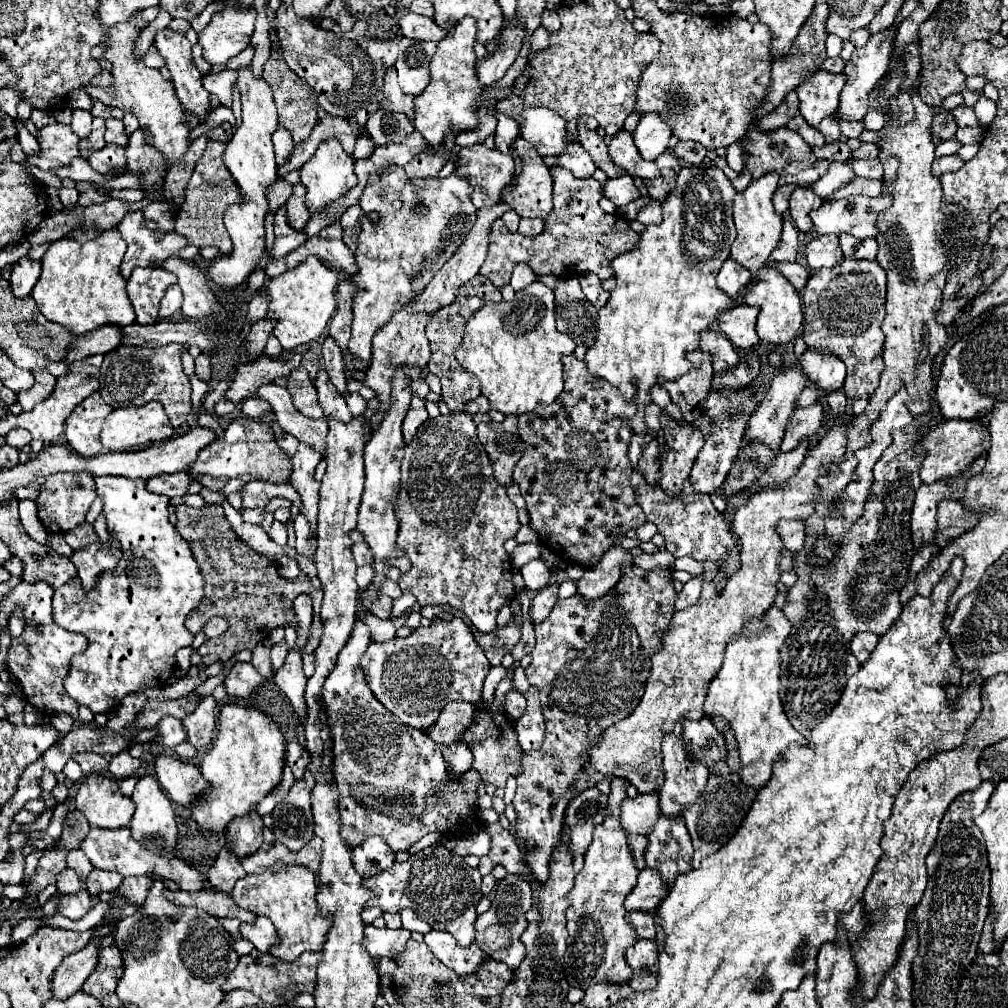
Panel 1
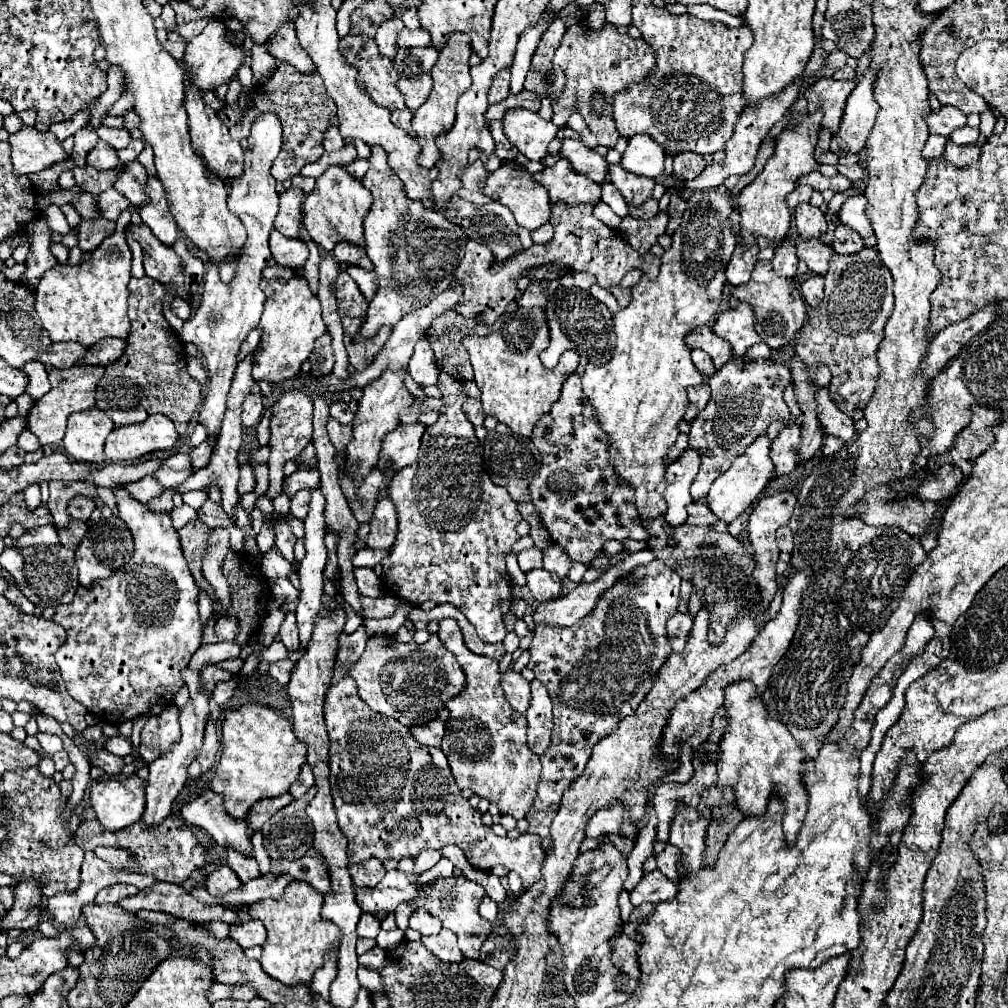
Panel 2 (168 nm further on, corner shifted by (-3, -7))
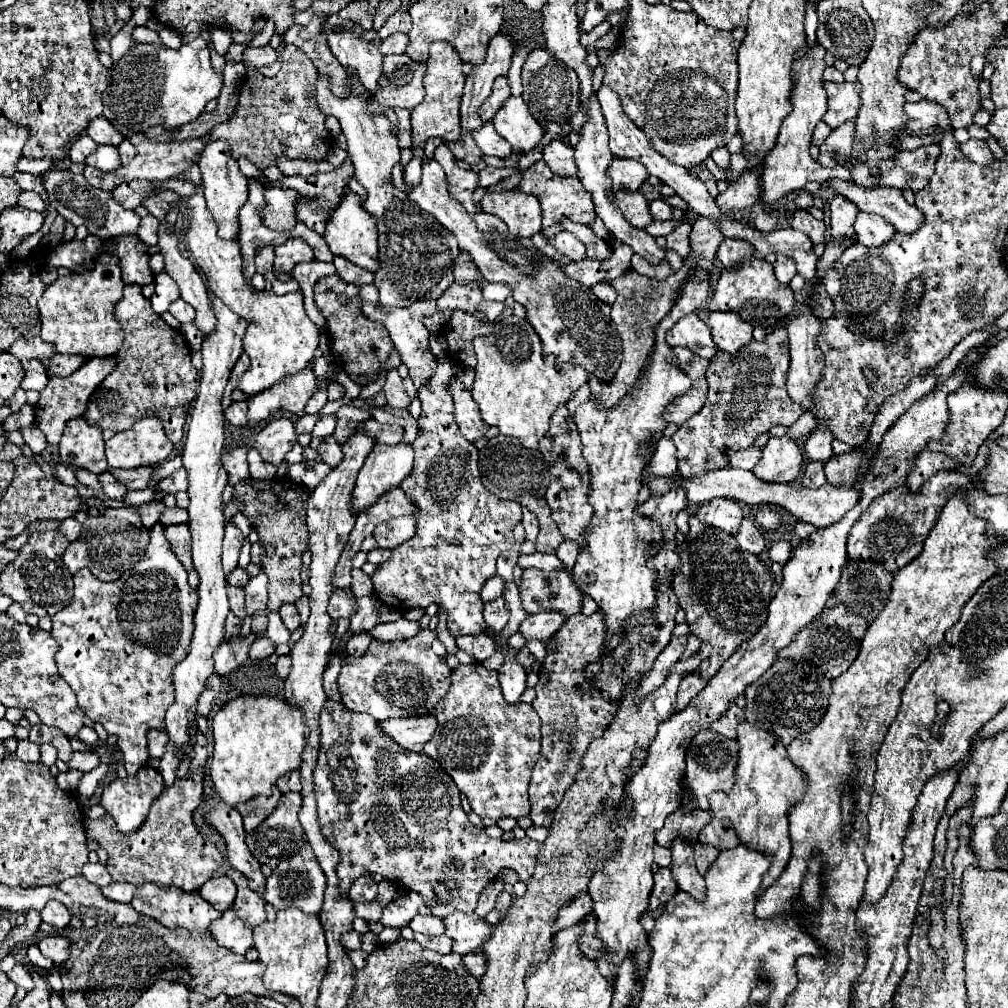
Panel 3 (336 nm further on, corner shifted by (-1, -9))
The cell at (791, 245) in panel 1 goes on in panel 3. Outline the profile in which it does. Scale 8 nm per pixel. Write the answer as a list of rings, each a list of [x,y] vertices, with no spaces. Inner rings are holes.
[[[767,255],[765,261],[769,261],[775,269],[775,277],[779,283],[789,283],[795,275],[795,263],[793,259],[785,257],[785,255]]]

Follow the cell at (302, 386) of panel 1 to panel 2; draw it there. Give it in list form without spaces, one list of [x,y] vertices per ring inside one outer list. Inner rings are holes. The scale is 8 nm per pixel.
[[[289,389],[285,395],[279,397],[279,401],[273,405],[273,411],[271,411],[271,425],[269,425],[269,431],[271,431],[271,437],[269,437],[269,461],[267,461],[267,467],[269,467],[269,489],[267,489],[267,497],[269,499],[275,499],[281,495],[281,489],[283,489],[283,465],[287,459],[295,459],[305,447],[307,443],[311,441],[311,435],[313,435],[313,427],[311,427],[311,417],[313,417],[313,403],[311,399],[299,391],[299,389]]]

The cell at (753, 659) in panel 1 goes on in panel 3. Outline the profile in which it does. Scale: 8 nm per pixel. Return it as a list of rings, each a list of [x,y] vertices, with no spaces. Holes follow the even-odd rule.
[[[741,723],[737,727],[737,745],[739,745],[739,759],[735,771],[735,785],[729,793],[717,791],[711,795],[711,811],[717,819],[729,819],[733,829],[737,831],[739,839],[757,851],[765,851],[773,855],[771,869],[765,873],[763,887],[759,895],[775,883],[775,879],[783,873],[791,859],[791,841],[787,819],[793,803],[799,803],[805,797],[805,775],[801,769],[789,759],[781,741],[761,731],[749,723]]]

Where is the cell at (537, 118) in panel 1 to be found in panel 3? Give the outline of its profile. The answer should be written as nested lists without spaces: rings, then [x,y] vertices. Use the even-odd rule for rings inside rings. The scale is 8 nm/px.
[[[509,97],[495,113],[493,125],[519,155],[533,151],[543,139],[543,127],[533,119],[521,97]]]

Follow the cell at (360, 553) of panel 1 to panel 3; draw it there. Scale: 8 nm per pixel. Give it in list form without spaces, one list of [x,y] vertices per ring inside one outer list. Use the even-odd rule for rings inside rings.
[[[379,547],[367,553],[367,561],[373,563],[373,565],[381,565],[381,563],[385,563],[389,557],[391,557],[391,551],[389,551],[389,549],[379,549]]]

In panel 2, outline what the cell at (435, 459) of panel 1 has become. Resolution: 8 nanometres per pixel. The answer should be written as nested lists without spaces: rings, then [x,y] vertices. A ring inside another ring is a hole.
[[[439,371],[437,387],[441,391],[443,407],[439,409],[437,423],[427,427],[423,433],[419,461],[407,469],[401,469],[389,483],[389,497],[399,515],[399,531],[389,555],[381,561],[381,579],[391,595],[415,607],[429,599],[435,603],[455,605],[471,621],[477,635],[485,643],[501,643],[507,635],[503,617],[513,603],[505,557],[519,539],[515,525],[521,521],[521,513],[517,511],[517,503],[511,499],[507,489],[495,487],[483,467],[481,441],[475,437],[471,421],[467,421],[461,411],[461,405],[467,399],[463,393],[463,383],[453,375]]]

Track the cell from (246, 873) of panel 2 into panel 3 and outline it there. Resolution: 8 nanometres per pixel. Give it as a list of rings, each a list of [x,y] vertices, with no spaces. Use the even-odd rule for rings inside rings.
[[[229,869],[227,877],[231,877],[233,883],[237,885],[237,897],[235,897],[235,903],[233,903],[233,909],[237,911],[237,915],[249,927],[261,925],[265,921],[265,899],[263,899],[263,893],[251,891],[249,885],[247,885],[245,875],[241,875],[235,869]]]

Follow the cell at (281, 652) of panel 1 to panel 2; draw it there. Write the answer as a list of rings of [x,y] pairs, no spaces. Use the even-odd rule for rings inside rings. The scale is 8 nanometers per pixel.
[[[285,613],[285,621],[281,623],[281,641],[287,645],[289,653],[293,653],[295,649],[299,649],[299,635],[297,635],[297,621],[295,621],[295,613]]]

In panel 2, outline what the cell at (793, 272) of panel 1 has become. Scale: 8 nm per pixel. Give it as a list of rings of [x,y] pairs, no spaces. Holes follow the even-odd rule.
[[[813,275],[801,283],[801,295],[809,307],[817,307],[823,299],[823,277]]]

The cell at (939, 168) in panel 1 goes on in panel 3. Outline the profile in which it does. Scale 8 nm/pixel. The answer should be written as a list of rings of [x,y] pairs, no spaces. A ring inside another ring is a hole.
[[[969,139],[967,143],[961,143],[959,145],[961,153],[973,161],[973,163],[979,163],[979,165],[989,165],[993,161],[993,153],[989,151],[987,143],[985,141],[979,141],[979,139]]]

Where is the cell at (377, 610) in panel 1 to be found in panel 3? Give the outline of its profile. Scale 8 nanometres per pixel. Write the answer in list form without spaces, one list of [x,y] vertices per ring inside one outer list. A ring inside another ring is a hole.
[[[351,589],[335,591],[335,595],[329,601],[329,615],[333,619],[351,619],[353,613],[357,613],[357,599],[351,593]]]

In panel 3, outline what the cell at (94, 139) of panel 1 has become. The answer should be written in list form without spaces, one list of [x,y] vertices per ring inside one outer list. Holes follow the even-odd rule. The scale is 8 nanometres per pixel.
[[[97,145],[95,153],[91,153],[85,163],[91,167],[97,167],[101,171],[115,171],[117,167],[121,167],[117,147],[113,147],[113,145]]]

